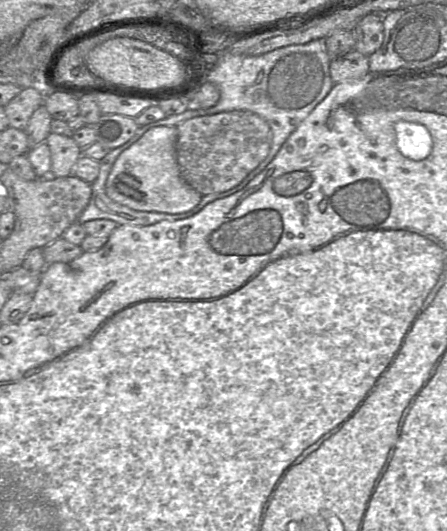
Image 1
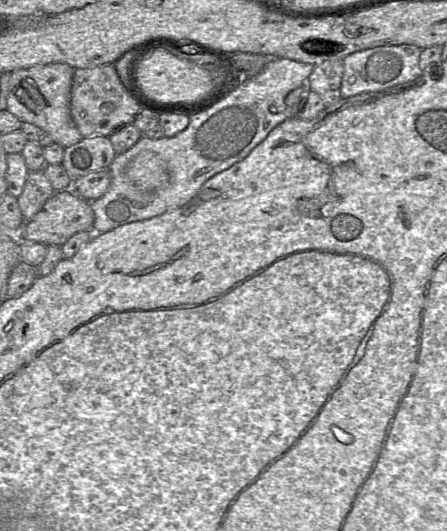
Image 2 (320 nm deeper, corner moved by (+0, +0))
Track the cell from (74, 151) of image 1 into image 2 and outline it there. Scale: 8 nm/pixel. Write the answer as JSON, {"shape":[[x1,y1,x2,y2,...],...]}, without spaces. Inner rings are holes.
{"shape":[[43,169,29,172,23,192,17,197,24,220,31,220,54,193]]}

